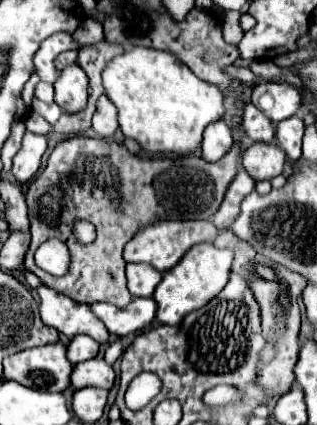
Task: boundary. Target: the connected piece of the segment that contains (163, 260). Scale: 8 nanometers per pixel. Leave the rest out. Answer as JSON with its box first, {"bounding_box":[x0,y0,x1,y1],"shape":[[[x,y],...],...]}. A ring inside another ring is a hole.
{"bounding_box":[123,220,217,272],"shape":[[[159,220],[141,228],[125,244],[123,258],[125,262],[145,262],[157,268],[159,272],[165,272],[165,270],[171,270],[191,246],[199,242],[213,242],[215,236],[217,236],[217,228],[209,220],[187,220],[187,222],[185,220]]]}

